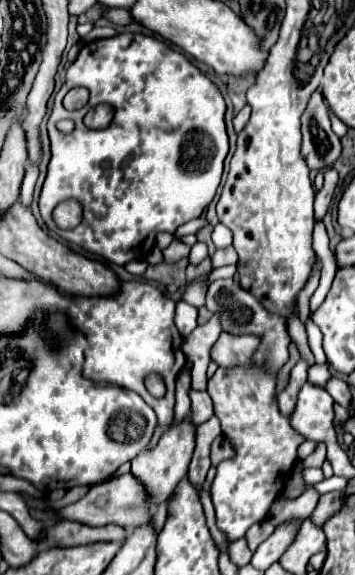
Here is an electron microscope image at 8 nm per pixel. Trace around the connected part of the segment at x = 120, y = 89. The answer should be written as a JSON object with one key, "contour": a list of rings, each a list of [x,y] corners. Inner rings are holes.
{"contour":[[[125,32],[113,38],[87,42],[81,48],[77,60],[67,68],[65,82],[55,94],[51,116],[47,120],[51,140],[51,160],[47,176],[39,196],[41,218],[47,228],[59,234],[63,240],[81,246],[83,250],[105,258],[111,264],[125,266],[131,260],[145,260],[159,232],[175,232],[181,224],[199,218],[211,204],[217,186],[221,182],[223,160],[227,156],[227,132],[225,132],[225,102],[217,86],[193,66],[185,54],[173,50],[165,42],[151,34]],[[73,86],[85,86],[91,96],[89,102],[79,110],[65,110],[61,100]],[[109,102],[115,108],[115,116],[107,128],[87,128],[83,116],[97,104]],[[63,118],[75,122],[71,134],[61,134],[55,124]],[[63,200],[77,200],[83,208],[83,220],[73,230],[59,230],[51,220],[53,208]]]}

